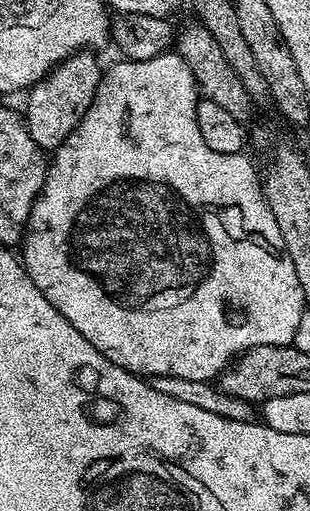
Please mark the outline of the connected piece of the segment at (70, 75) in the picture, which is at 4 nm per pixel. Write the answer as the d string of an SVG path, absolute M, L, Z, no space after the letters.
M78 51L58 61L49 70L45 80L38 81L32 89L28 90L23 108L23 116L27 131L31 131L31 139L43 151L55 151L75 131L77 124L83 119L87 107L95 99L95 91L103 79L102 66L97 66L97 61L89 51Z

